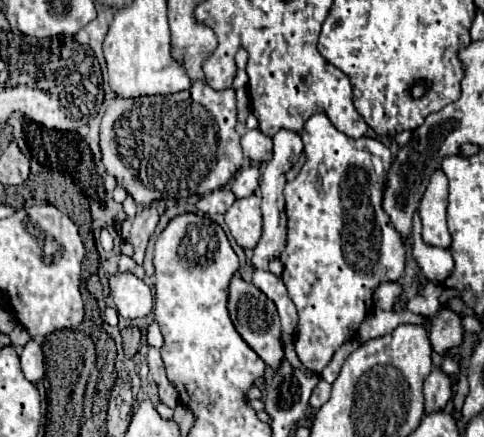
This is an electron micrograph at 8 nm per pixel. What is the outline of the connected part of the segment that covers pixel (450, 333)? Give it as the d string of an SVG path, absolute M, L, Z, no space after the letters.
M442 307L440 315L434 317L430 325L432 349L438 351L440 355L446 355L450 347L456 347L462 343L462 335L464 335L464 329L460 325L460 315Z

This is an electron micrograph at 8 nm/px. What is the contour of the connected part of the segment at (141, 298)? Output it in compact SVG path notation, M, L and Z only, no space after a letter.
M132 273L110 275L110 293L118 315L124 319L146 317L154 307L152 289Z

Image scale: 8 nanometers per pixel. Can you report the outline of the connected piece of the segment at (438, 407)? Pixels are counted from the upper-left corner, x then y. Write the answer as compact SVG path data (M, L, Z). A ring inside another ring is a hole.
M434 369L424 381L426 413L442 411L444 405L452 399L452 381L442 369Z

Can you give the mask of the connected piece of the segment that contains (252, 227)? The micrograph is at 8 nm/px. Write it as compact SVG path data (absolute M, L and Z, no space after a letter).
M252 193L250 197L236 199L224 215L232 237L244 249L254 249L262 235L260 203L262 203L262 197Z

